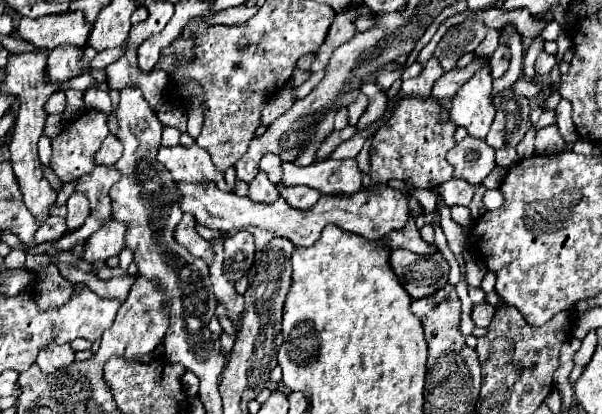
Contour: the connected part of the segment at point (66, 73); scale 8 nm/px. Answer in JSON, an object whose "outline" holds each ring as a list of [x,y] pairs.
{"outline":[[[58,46],[58,50],[50,50],[48,56],[50,82],[66,82],[84,72],[90,72],[96,80],[106,82],[104,70],[94,70],[90,67],[90,62],[96,54],[98,52],[90,46]]]}

